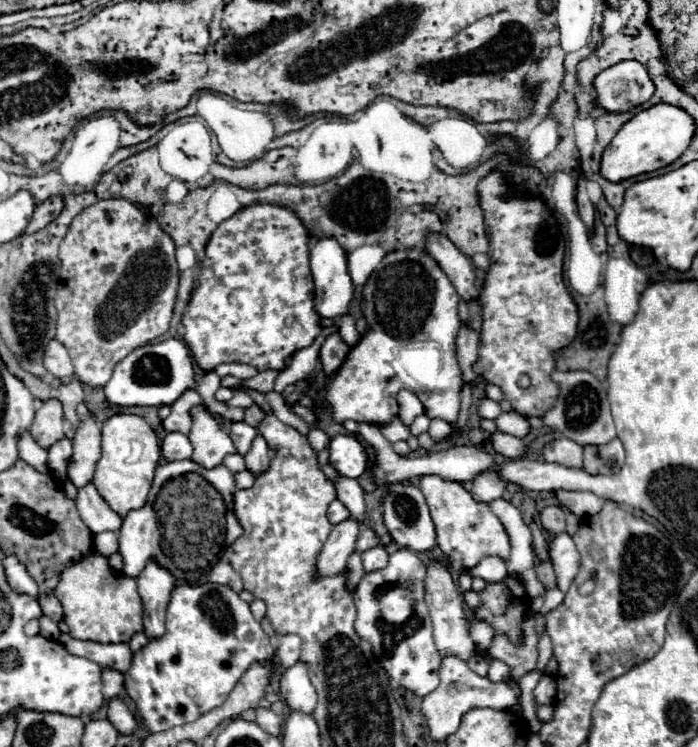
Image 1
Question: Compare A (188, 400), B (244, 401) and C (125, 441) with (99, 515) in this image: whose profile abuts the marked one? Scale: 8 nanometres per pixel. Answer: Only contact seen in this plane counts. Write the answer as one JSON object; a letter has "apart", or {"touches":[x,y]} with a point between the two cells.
{"A":"apart","B":"apart","C":{"touches":[106,501]}}

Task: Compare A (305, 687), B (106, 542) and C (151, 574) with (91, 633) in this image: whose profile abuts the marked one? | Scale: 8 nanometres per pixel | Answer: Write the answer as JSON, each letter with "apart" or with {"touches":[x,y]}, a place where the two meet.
{"A":"apart","B":{"touches":[100,552]},"C":{"touches":[141,603]}}

